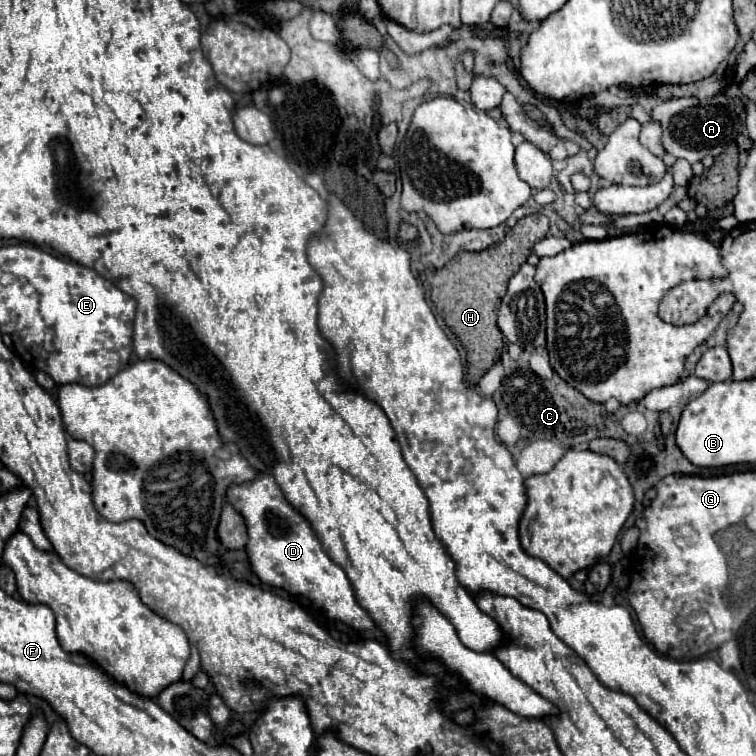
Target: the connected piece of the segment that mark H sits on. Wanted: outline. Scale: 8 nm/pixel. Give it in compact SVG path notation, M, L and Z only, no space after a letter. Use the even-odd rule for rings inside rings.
M531 214L521 218L515 228L509 230L503 242L489 246L479 254L459 252L447 266L441 270L427 270L423 272L423 284L427 288L431 300L437 308L441 308L445 324L453 330L453 334L461 340L467 352L467 382L475 386L481 376L501 358L505 348L501 330L497 328L497 312L501 298L507 292L509 278L527 262L529 254L533 252L535 242L545 238L549 232L549 220L543 214ZM477 294L477 296L475 296Z

